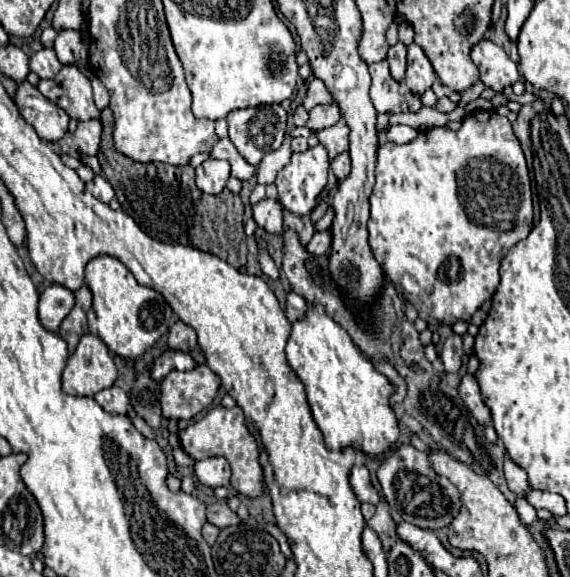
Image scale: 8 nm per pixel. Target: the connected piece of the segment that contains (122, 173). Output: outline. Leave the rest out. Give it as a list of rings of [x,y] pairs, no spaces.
[[[109,109],[101,111],[101,147],[97,153],[97,159],[101,163],[103,177],[113,185],[115,197],[121,203],[121,209],[135,219],[135,223],[153,239],[163,243],[189,243],[191,247],[197,247],[201,251],[207,251],[211,255],[217,255],[225,259],[225,251],[219,245],[217,229],[215,225],[203,225],[201,215],[201,191],[195,185],[195,169],[191,165],[183,167],[183,171],[175,171],[175,167],[163,165],[163,163],[137,163],[129,157],[123,157],[115,151],[111,141],[113,131],[113,117]]]

